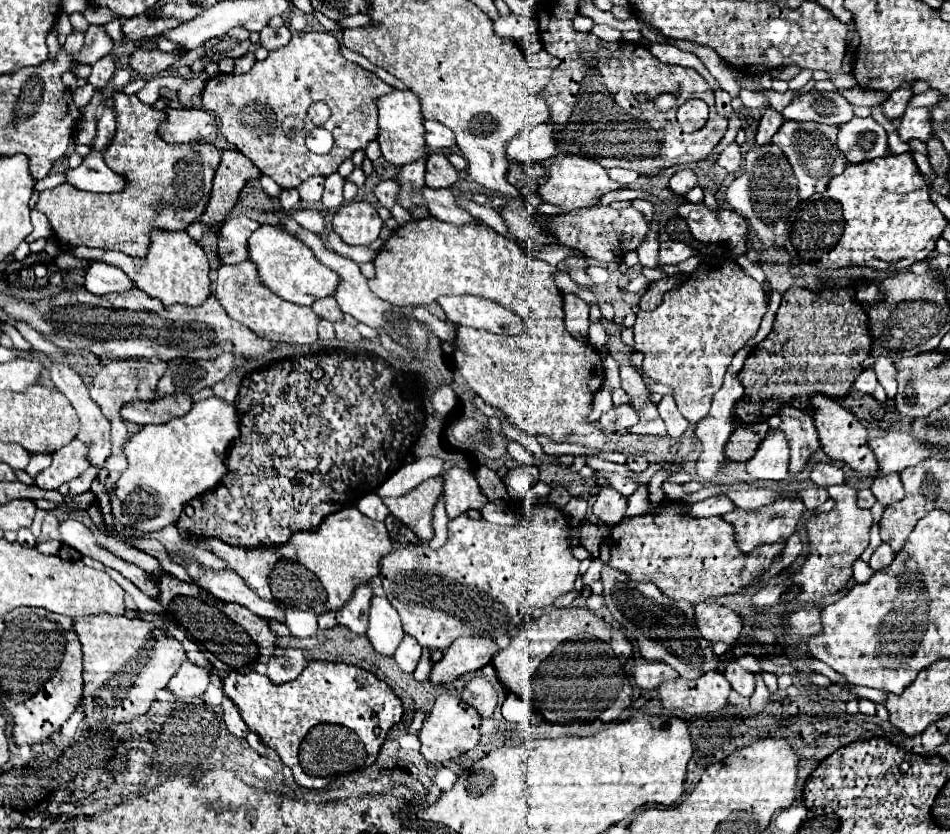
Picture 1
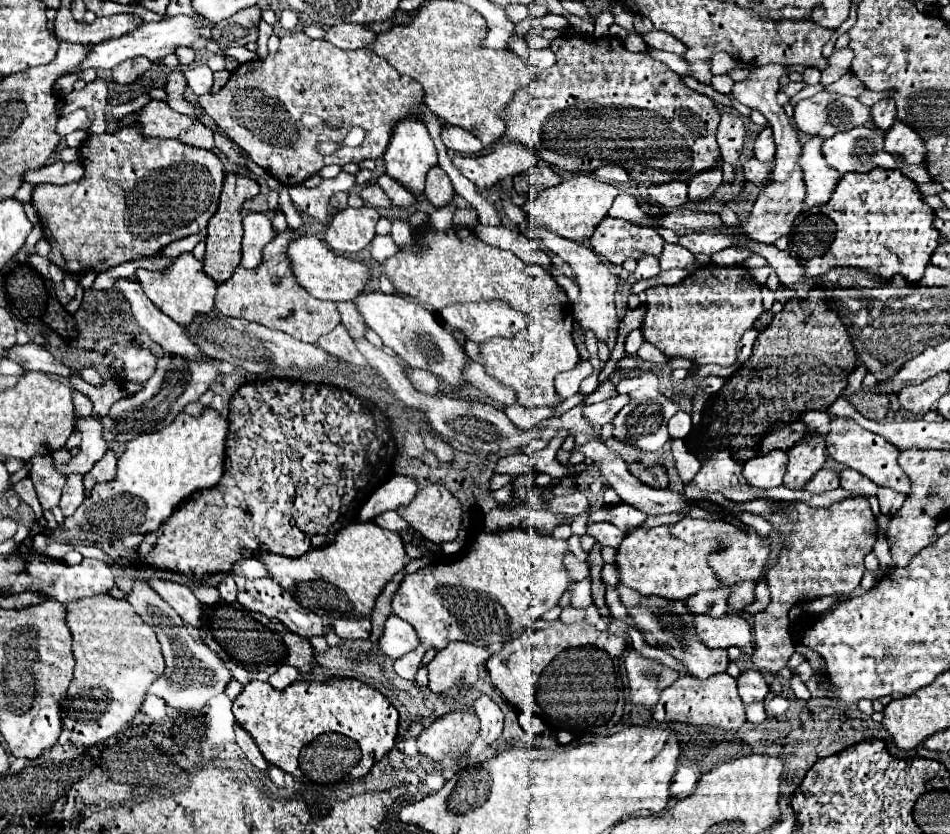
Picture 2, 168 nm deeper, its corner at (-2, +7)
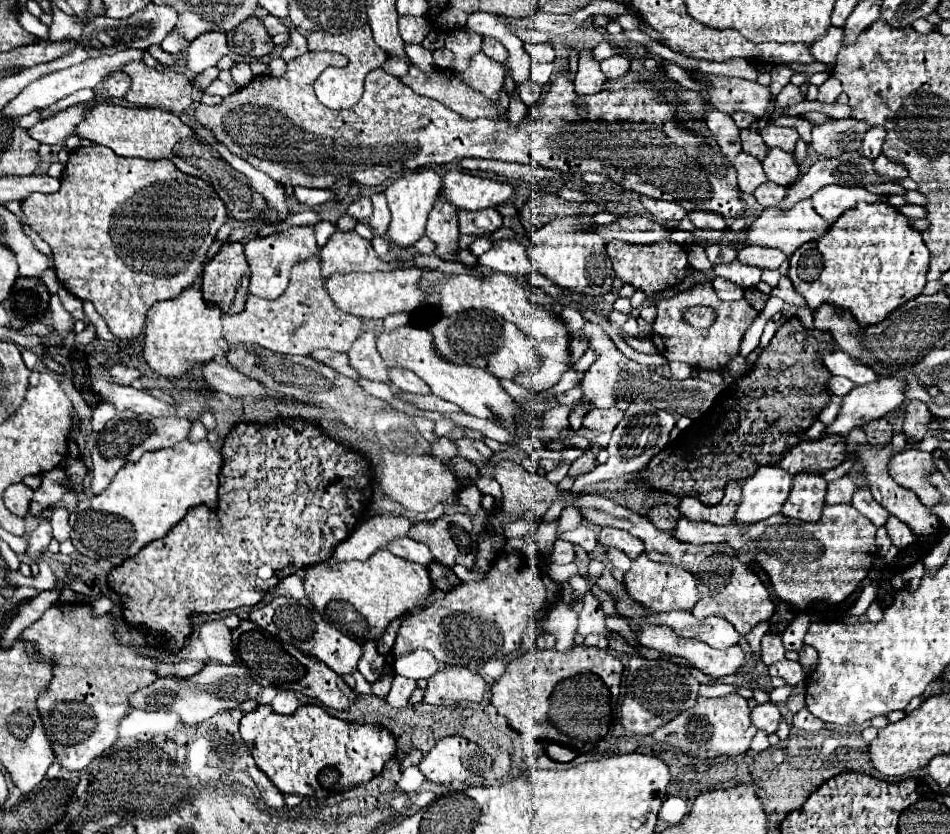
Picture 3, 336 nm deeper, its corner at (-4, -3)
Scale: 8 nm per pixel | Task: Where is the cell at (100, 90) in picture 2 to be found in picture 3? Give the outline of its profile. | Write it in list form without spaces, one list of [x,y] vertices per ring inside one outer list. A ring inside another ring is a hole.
[[[83,103],[73,105],[73,107],[65,109],[65,111],[59,111],[53,117],[45,119],[45,121],[39,121],[27,133],[39,143],[59,145],[73,133],[75,125],[79,125],[83,121],[85,111],[87,111],[87,107],[83,107]]]

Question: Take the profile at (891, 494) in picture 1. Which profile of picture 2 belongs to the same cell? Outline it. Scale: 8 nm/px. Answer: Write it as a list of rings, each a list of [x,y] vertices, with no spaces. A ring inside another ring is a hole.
[[[879,487],[877,499],[879,499],[879,505],[881,505],[881,513],[883,515],[893,515],[903,505],[905,495],[897,493],[897,491],[889,489],[889,487]]]

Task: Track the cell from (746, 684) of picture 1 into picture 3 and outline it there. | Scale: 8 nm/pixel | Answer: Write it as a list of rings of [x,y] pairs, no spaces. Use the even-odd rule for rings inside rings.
[[[763,703],[751,711],[751,719],[753,719],[757,729],[763,729],[767,735],[771,735],[777,731],[777,725],[781,721],[781,713],[779,713],[777,705]]]

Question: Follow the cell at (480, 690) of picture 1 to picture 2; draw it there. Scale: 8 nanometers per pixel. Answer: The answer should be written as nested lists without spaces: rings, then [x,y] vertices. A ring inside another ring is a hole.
[[[481,693],[473,701],[473,709],[481,721],[481,735],[485,737],[485,741],[489,745],[495,743],[497,737],[501,735],[501,729],[503,729],[503,713],[501,713],[499,705],[491,697]]]

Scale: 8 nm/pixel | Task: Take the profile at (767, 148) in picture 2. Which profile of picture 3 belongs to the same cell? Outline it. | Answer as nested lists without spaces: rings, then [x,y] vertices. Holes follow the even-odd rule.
[[[769,149],[769,155],[763,159],[763,169],[765,175],[769,177],[769,181],[783,185],[783,187],[791,187],[797,179],[799,171],[799,163],[793,159],[793,155],[787,155],[785,151]]]

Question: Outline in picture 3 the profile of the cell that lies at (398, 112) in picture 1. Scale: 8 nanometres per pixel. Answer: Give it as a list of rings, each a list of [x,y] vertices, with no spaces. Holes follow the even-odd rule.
[[[431,169],[413,171],[409,175],[403,175],[393,185],[387,187],[385,197],[387,197],[389,211],[391,211],[391,223],[389,223],[387,235],[391,243],[395,243],[397,247],[411,247],[425,235],[425,223],[427,223],[427,217],[433,209],[433,203],[439,191],[441,191],[441,177]]]

